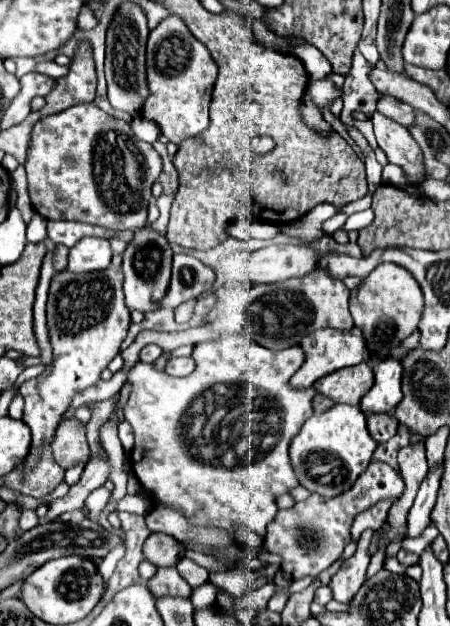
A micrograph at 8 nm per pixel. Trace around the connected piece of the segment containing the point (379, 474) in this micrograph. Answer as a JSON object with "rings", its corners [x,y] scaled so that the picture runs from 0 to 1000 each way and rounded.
{"rings":[[[829,735],[816,744],[811,757],[802,757],[802,764],[767,789],[753,789],[749,796],[713,796],[709,789],[691,789],[682,799],[660,802],[651,812],[620,815],[611,831],[598,837],[589,875],[629,891],[624,907],[651,923],[704,920],[718,911],[727,911],[776,869],[776,847],[789,824],[824,812],[847,796],[887,796],[896,789],[896,780],[900,773],[887,754],[878,754],[869,744],[851,738]]]}

